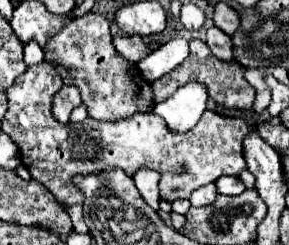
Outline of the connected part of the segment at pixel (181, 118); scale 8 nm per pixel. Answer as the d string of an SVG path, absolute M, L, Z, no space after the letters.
M190 81L182 87L178 87L166 101L158 103L154 107L154 113L160 115L170 131L190 131L202 117L202 113L206 111L206 103L208 103L208 91L206 85Z

